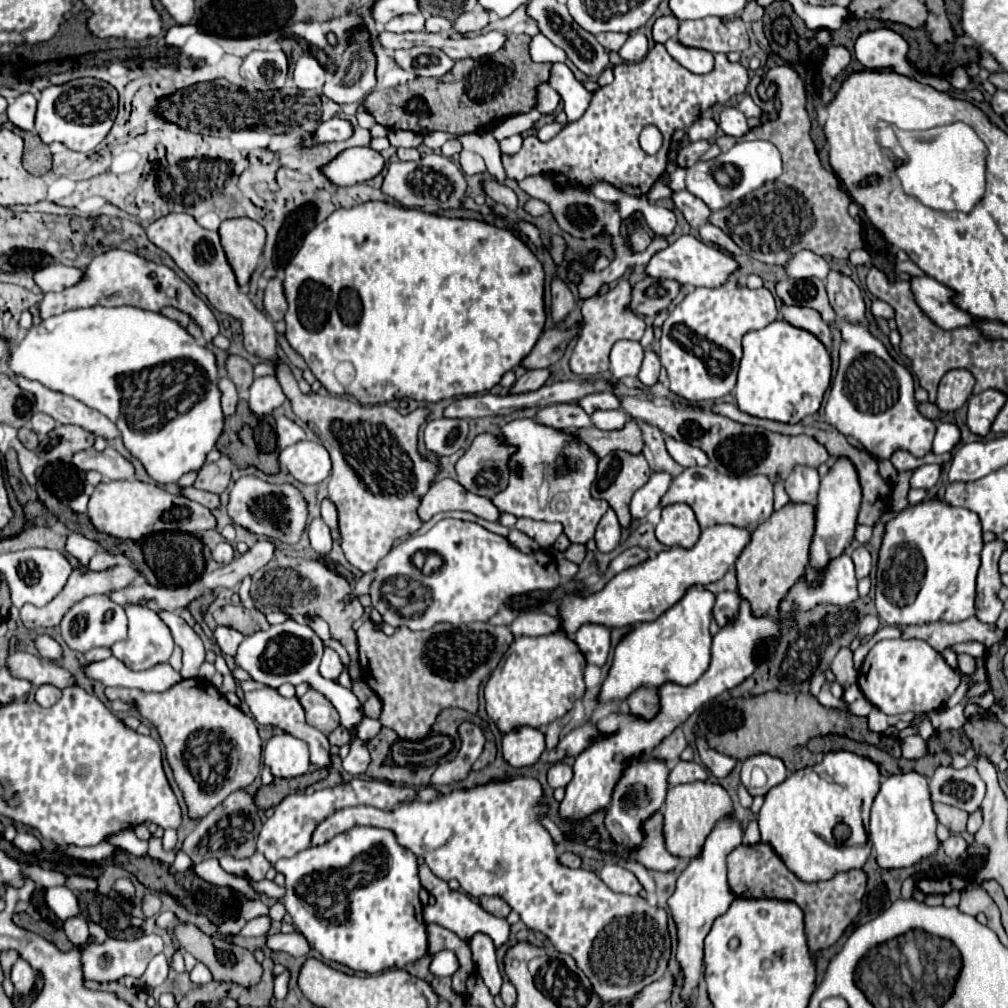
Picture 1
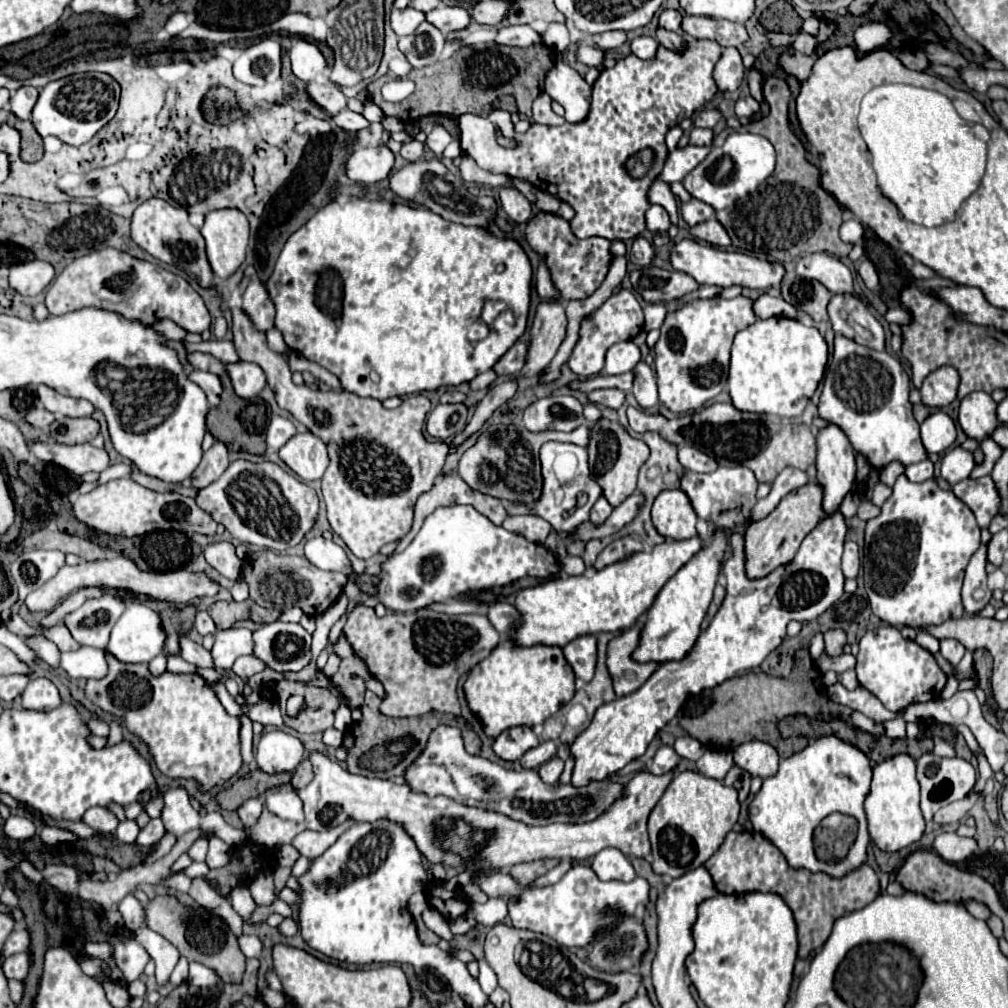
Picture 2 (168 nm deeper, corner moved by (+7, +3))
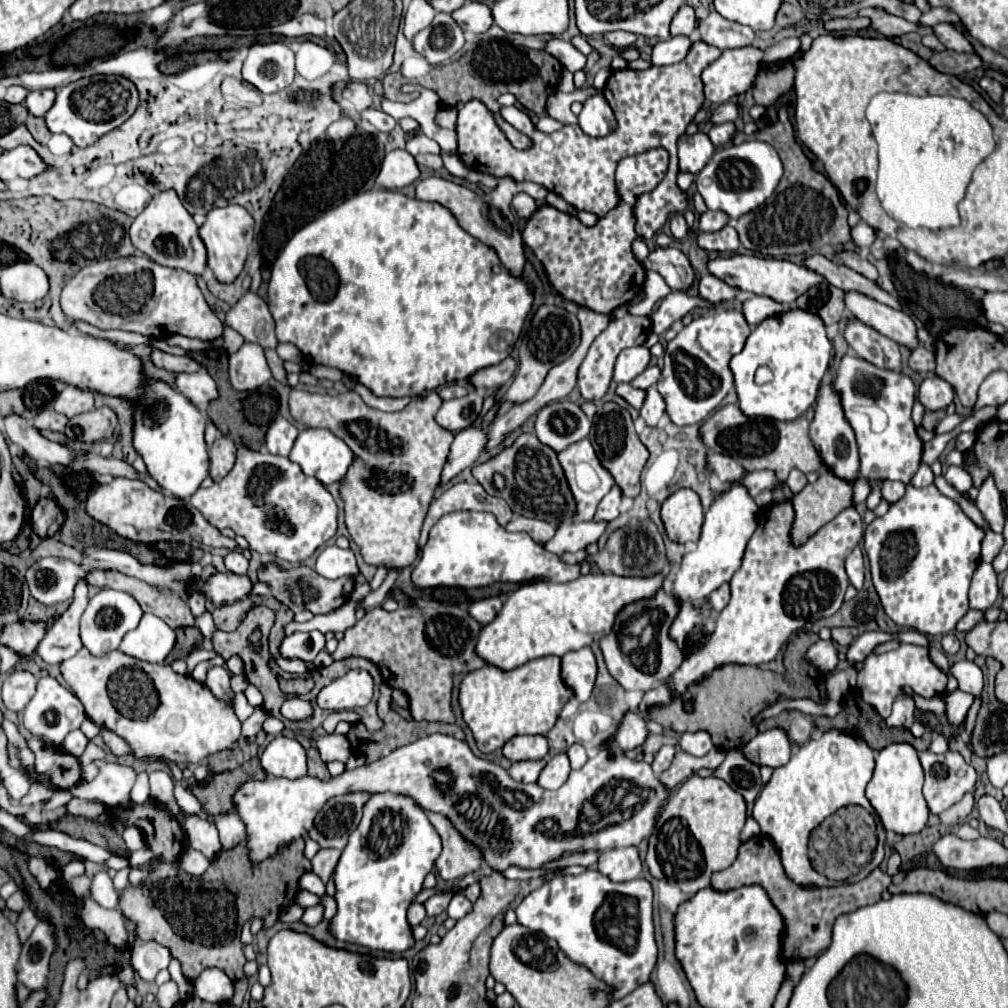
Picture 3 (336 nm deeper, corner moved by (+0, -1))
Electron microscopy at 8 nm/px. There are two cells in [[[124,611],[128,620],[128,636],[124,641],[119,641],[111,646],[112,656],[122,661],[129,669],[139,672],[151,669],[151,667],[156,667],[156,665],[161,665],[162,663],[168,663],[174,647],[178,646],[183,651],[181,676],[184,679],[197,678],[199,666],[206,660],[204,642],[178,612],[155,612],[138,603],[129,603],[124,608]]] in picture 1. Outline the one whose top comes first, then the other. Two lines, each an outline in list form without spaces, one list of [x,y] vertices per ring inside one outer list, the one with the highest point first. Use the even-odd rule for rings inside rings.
[[[129,603],[124,611],[128,620],[128,636],[124,641],[119,641],[111,646],[112,656],[115,656],[126,667],[135,672],[145,671],[151,669],[151,667],[156,667],[156,665],[168,663],[176,644],[169,627],[161,620],[158,612],[138,603]]]
[[[158,611],[158,615],[169,627],[176,646],[181,647],[183,651],[181,676],[184,679],[197,678],[199,666],[206,660],[204,642],[178,612]]]

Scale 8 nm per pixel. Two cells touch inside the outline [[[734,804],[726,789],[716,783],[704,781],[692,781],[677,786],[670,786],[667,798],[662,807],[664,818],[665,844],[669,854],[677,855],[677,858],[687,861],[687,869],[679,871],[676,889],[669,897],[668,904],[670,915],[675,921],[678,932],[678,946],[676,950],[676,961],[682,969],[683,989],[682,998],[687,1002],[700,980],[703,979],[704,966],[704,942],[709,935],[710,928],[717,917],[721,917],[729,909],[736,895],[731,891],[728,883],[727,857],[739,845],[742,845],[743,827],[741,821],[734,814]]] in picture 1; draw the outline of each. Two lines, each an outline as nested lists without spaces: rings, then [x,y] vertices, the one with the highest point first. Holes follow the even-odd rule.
[[[692,781],[670,786],[662,807],[664,818],[665,844],[669,854],[677,855],[683,862],[696,858],[701,853],[704,841],[709,833],[725,815],[734,813],[734,804],[726,789],[716,783]]]
[[[729,813],[725,815],[725,818],[721,818],[706,837],[701,853],[685,863],[687,869],[683,873],[679,871],[676,889],[669,897],[670,915],[675,921],[678,932],[676,961],[681,965],[682,976],[684,976],[681,993],[686,1002],[691,998],[700,980],[703,979],[706,935],[709,935],[715,919],[724,915],[736,898],[728,883],[727,857],[739,845],[742,845],[743,835],[741,821],[734,813]]]

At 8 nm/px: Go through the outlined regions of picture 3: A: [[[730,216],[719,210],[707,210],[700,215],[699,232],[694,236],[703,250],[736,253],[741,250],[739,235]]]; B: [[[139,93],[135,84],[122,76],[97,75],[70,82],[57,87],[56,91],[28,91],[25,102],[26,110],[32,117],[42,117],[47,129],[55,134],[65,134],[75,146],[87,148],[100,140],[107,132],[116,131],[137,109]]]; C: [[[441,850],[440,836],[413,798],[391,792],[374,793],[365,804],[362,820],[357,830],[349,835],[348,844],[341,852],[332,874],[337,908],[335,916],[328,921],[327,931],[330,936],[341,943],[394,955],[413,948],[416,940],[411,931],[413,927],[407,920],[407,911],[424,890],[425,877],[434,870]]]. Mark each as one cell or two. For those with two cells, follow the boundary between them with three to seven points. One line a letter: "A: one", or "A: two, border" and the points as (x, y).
A: two, border (730, 223), (728, 222), (715, 231), (699, 231)
B: two, border (56, 91), (53, 103), (43, 117)
C: one

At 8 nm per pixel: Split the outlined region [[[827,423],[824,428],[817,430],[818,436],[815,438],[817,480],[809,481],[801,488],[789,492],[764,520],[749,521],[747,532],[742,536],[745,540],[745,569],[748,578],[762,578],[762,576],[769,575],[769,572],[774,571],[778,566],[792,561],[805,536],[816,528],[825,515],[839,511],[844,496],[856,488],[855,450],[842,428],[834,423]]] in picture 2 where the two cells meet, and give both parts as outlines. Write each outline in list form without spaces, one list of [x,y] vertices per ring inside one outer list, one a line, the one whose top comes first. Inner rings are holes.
[[[827,422],[824,428],[817,430],[816,449],[817,456],[815,466],[818,470],[817,481],[823,489],[823,508],[825,515],[839,511],[840,504],[844,496],[853,488],[856,488],[856,455],[848,436],[844,434],[842,428],[834,423]]]
[[[816,480],[809,481],[801,488],[789,492],[764,520],[749,521],[747,532],[742,536],[745,540],[745,569],[748,578],[762,578],[762,576],[769,575],[769,572],[774,571],[778,566],[792,561],[802,540],[816,528],[824,517],[823,489]]]

